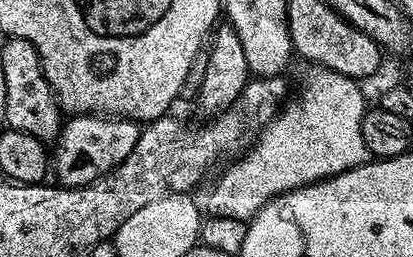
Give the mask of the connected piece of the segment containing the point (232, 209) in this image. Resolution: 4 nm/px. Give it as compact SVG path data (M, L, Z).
M315 67L309 71L299 92L280 108L251 149L222 173L207 199L213 214L249 221L280 194L335 177L370 160L361 135L367 103L360 84L332 69Z

